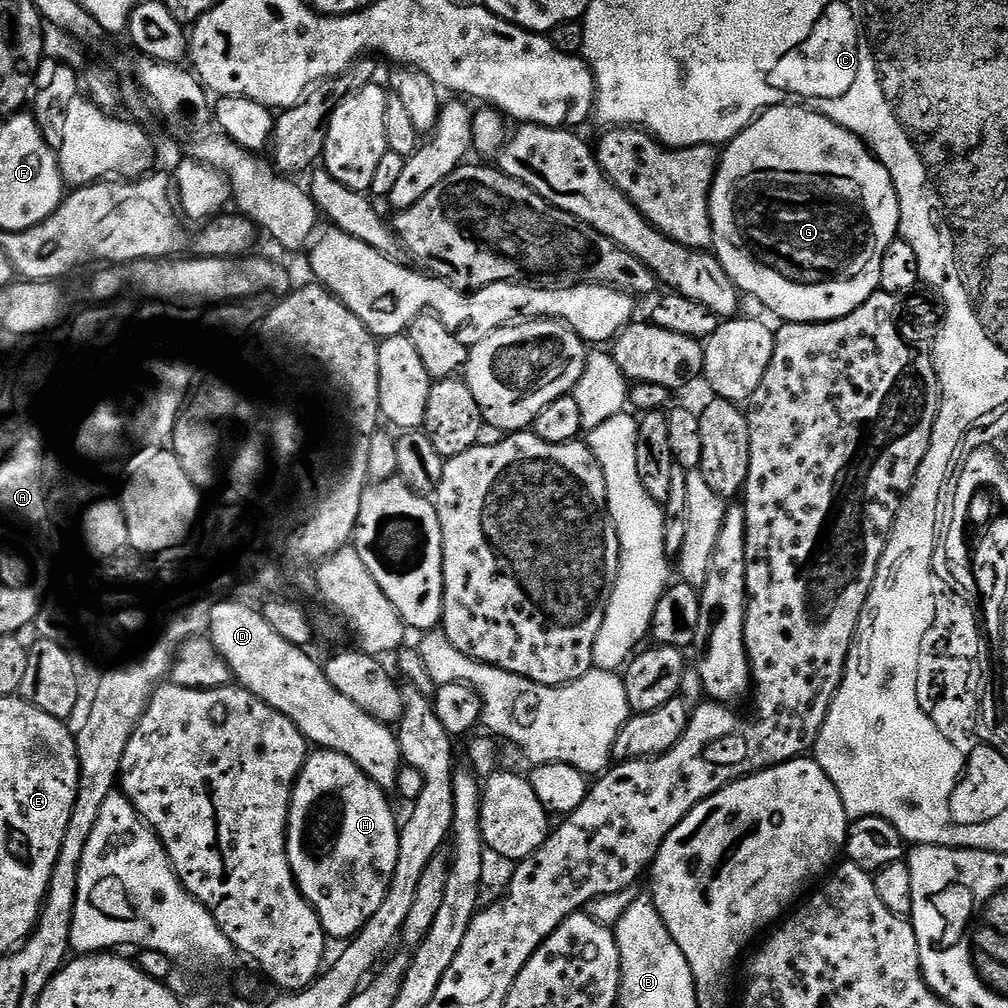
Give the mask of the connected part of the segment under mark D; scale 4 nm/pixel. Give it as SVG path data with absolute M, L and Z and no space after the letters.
M220 604L210 612L210 639L230 666L235 683L252 696L281 712L308 741L326 752L337 752L354 762L379 788L396 788L402 759L397 733L389 725L378 722L358 710L350 698L338 694L330 686L323 667L315 664L305 649L286 642L266 622L263 611L244 604Z

